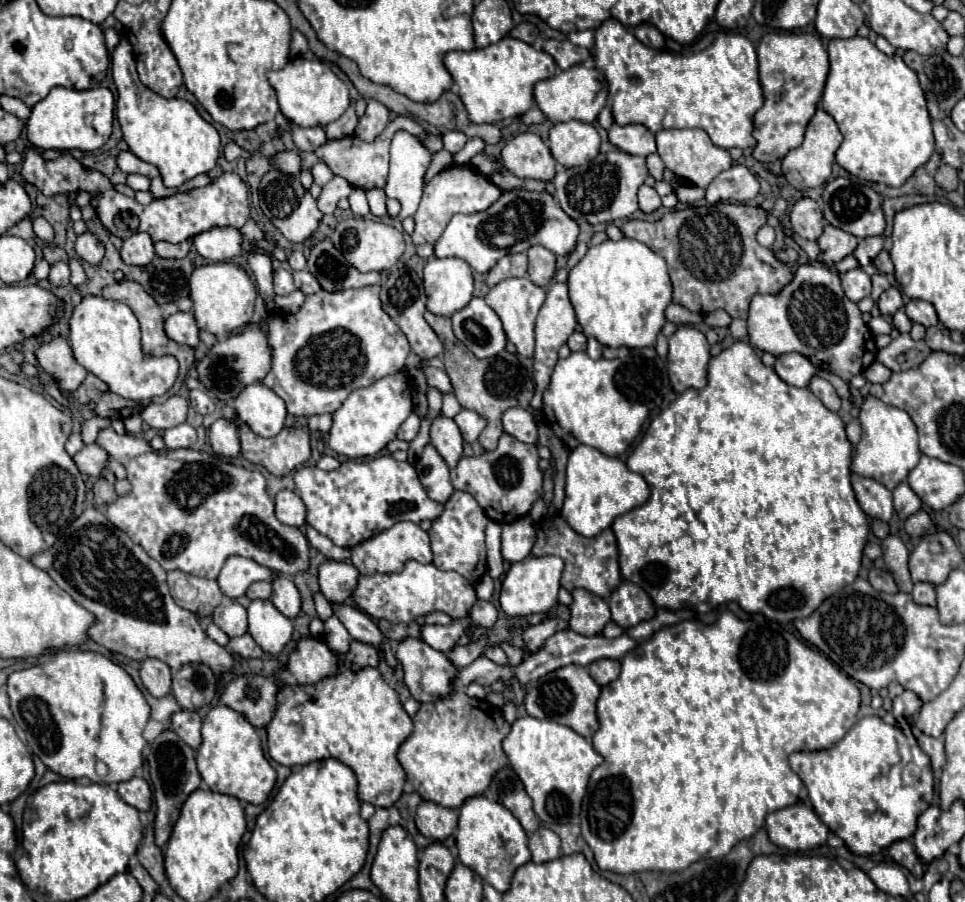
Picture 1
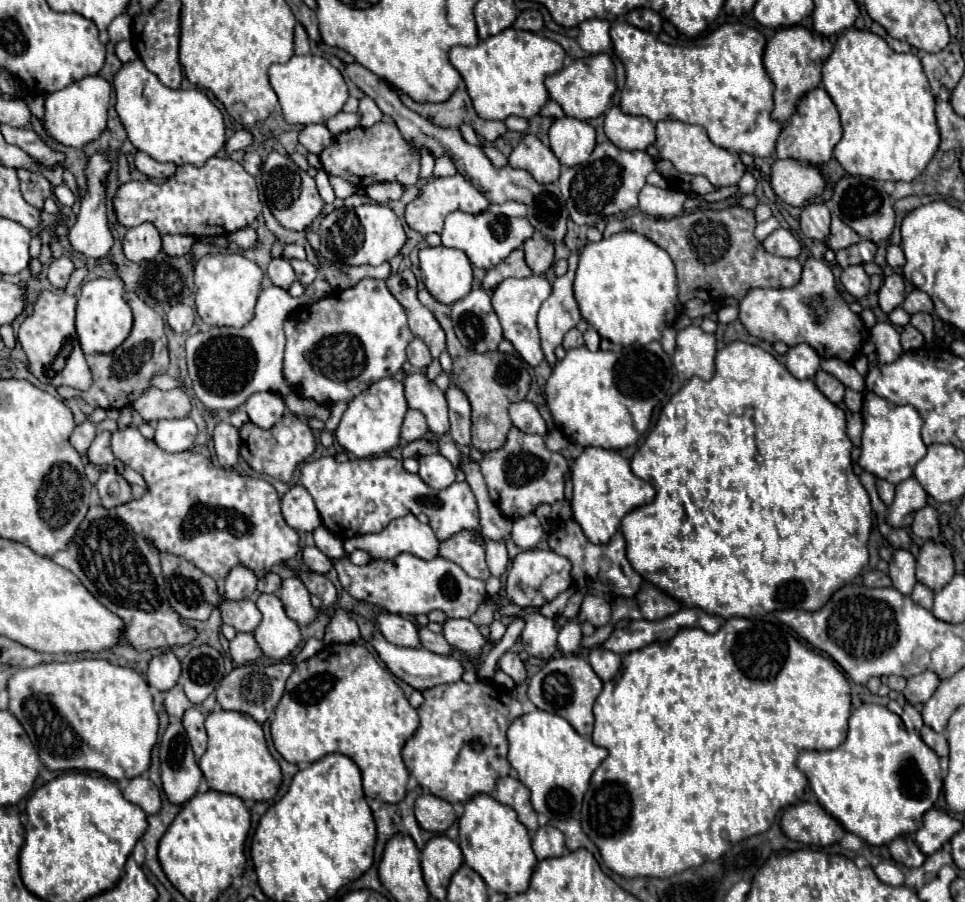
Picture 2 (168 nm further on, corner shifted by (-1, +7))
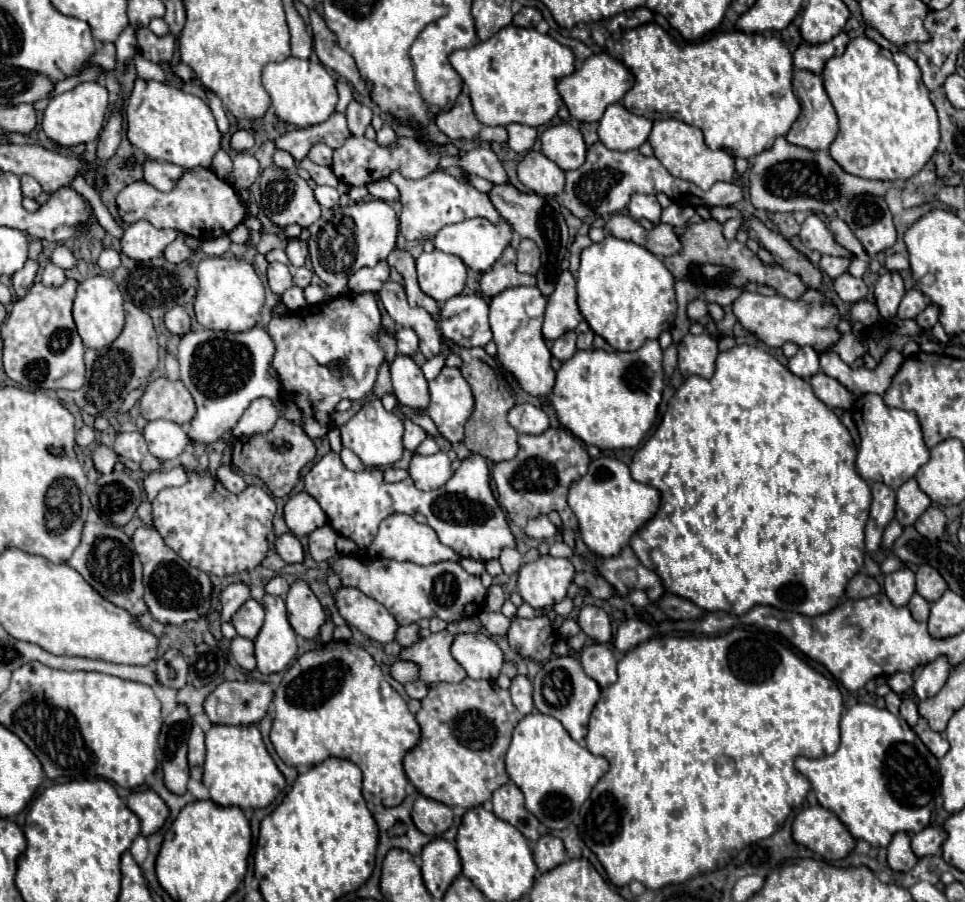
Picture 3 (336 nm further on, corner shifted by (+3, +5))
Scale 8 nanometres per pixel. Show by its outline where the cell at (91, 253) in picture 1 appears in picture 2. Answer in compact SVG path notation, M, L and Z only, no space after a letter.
M94 154L90 158L88 168L86 168L88 194L82 198L82 208L80 208L80 214L76 218L76 224L68 232L72 248L78 250L78 252L82 252L84 256L90 256L90 258L102 258L102 256L106 256L108 250L112 248L112 242L114 242L112 234L110 234L110 228L108 228L106 206L104 206L104 176L106 176L108 168L110 168L110 164L106 162L104 154Z

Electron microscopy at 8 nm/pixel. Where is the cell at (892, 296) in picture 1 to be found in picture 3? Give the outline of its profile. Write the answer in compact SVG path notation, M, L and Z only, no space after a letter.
M884 272L880 276L880 280L876 282L876 306L880 310L880 316L884 320L890 320L896 316L896 310L898 310L898 304L904 296L906 288L904 288L904 280L900 276L900 272Z

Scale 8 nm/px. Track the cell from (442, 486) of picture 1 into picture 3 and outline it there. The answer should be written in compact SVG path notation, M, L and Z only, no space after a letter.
M436 452L432 456L414 454L412 462L410 462L410 468L408 468L408 474L414 480L416 488L436 490L436 488L444 486L454 472L452 472L448 454L446 452Z

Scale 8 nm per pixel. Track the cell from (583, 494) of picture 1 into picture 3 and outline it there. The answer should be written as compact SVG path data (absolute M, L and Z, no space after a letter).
M598 458L590 462L588 474L572 484L568 504L578 516L580 534L584 544L598 556L618 556L630 538L658 512L660 492L654 486L632 480L626 464L610 458Z

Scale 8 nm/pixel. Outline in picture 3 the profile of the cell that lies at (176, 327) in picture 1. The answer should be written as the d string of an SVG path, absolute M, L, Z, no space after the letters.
M176 306L176 308L172 308L172 310L166 312L164 324L166 324L166 328L172 334L182 336L182 334L186 334L190 330L190 316L188 316L188 312L186 312L184 306Z

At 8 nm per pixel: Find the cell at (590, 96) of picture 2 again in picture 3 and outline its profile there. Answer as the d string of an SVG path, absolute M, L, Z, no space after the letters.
M598 52L598 54L592 54L588 60L584 60L574 74L562 78L558 82L558 92L564 104L568 106L572 118L580 122L598 122L604 110L610 104L620 102L624 94L632 88L632 84L634 84L634 76L628 70L628 66L624 66L618 58L612 58L608 52Z

